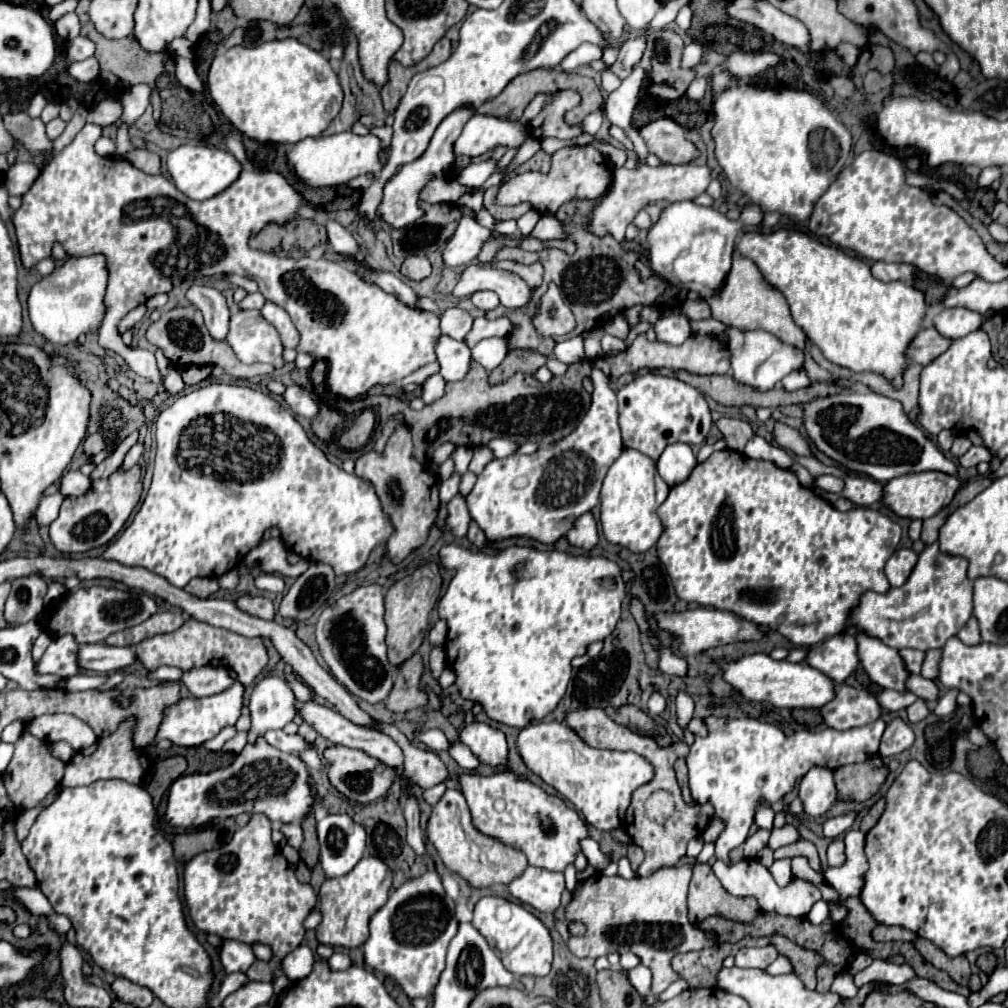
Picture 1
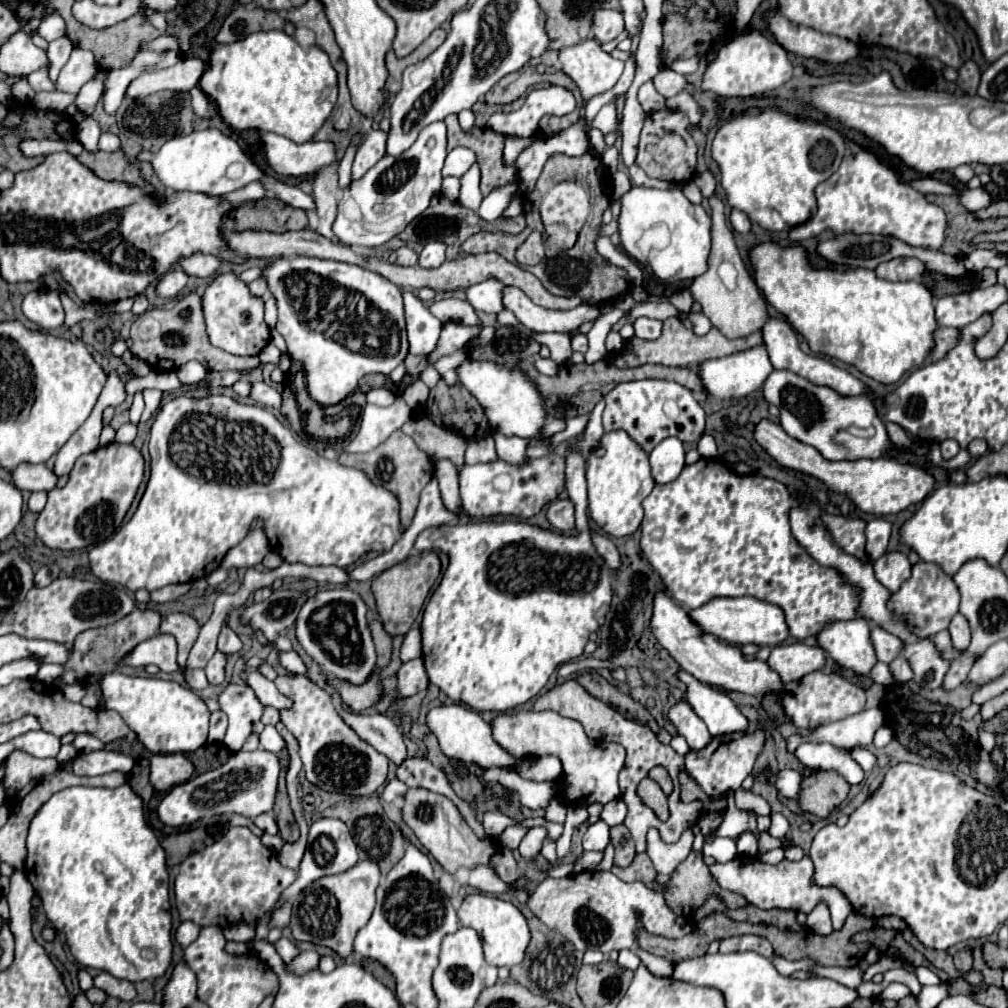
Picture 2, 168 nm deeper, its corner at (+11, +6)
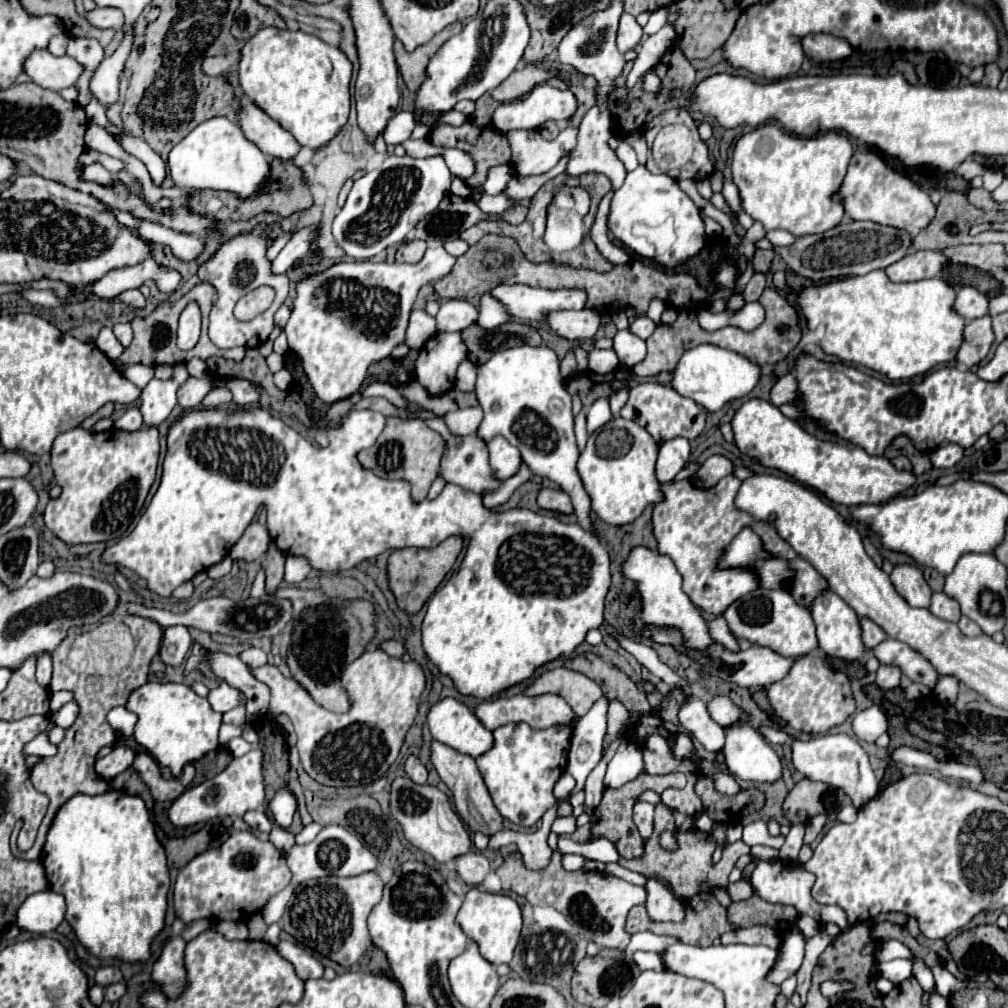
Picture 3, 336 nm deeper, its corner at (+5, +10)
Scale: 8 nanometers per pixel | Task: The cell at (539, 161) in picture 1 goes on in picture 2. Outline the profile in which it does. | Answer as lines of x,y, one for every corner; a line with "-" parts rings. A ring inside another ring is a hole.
449,115
445,119
447,125
447,149
451,151
453,147
467,147
477,155
477,163
481,169
481,193
489,195
493,187
505,185
513,181
517,175
513,173
513,165
505,167
503,163
503,147
505,147
505,137
493,133
491,129
469,129
463,131
457,115

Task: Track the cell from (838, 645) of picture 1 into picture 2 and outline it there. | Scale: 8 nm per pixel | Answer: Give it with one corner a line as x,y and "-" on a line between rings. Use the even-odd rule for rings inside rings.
803,643
779,645
771,649
767,665
779,673
781,683
789,683
801,679
805,673
821,669
825,665
825,651
819,645
815,647
807,647

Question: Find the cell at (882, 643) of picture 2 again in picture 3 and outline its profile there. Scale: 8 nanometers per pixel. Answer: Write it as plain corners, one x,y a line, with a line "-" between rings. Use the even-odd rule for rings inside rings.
861,617
861,629
863,629
863,643
865,643
867,651
875,649
875,645
879,645
887,639
887,633
867,617

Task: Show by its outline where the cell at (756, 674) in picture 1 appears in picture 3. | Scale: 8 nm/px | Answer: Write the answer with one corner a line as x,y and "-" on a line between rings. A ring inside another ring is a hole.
635,547
629,555
629,559
623,563
623,573
625,573
625,577
633,579
641,591
641,597
643,597
641,619
647,625
679,629
683,635
683,647
687,647
689,651
705,653
711,645
717,643
711,637
707,621
703,619
701,611
691,603
687,593
681,589
681,575
669,557
659,555
647,547

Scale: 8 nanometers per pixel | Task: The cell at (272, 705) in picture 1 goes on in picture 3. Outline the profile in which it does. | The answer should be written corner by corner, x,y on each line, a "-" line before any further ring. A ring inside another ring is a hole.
221,681
219,687
211,689
211,693
209,693
207,699
209,699
209,703
211,703
211,707
215,711
229,711
229,709
241,705
243,693
239,689
235,689
235,687
227,685
225,681

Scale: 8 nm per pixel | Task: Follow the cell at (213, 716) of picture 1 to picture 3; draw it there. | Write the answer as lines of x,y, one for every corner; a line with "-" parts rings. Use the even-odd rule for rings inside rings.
149,681
131,691
127,709
137,715
137,743
143,745
161,767
169,767
173,775
179,775
183,765
201,759
207,751
213,751
219,745
217,733
221,725
221,713
215,713
207,699
199,697
193,687
185,683

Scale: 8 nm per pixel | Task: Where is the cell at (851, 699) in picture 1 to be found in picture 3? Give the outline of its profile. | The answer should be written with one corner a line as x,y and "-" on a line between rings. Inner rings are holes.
803,655
795,661
789,675
767,689
767,697
775,713
785,719
795,731
803,733
825,733
835,725
841,725
851,713
855,713
855,697
851,681
845,673
833,671
825,665
819,655

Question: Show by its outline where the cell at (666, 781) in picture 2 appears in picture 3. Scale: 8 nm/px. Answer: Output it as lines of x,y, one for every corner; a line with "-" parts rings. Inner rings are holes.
643,773
643,777
637,777
635,781
629,781
627,785
623,785
619,789
605,789
603,801
601,801
601,805
595,809
595,813
591,817
593,837
603,833
607,839
611,839
615,843
615,847
617,847
621,857
641,857
643,855
643,841
641,841
641,835
639,835
639,831
637,831
637,827
633,823
633,817
631,817
631,809
633,809
635,797
645,789
663,793
669,787
679,787
681,789
683,785
685,785
683,773
667,773
663,777
655,777
655,775
649,775
649,773

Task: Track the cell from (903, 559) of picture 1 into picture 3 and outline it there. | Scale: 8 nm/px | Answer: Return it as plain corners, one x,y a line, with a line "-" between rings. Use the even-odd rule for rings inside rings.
913,563
895,565
891,571
891,583
895,585
897,593
907,599
911,607
929,607
931,587
923,579
923,573

